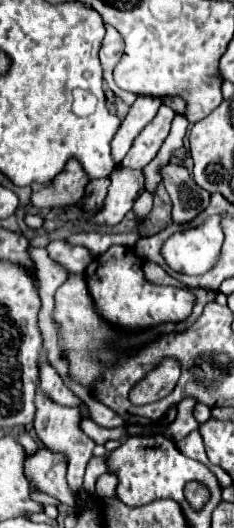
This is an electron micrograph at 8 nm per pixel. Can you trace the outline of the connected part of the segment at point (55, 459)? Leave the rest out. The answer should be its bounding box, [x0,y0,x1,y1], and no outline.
[24,448,82,512]

